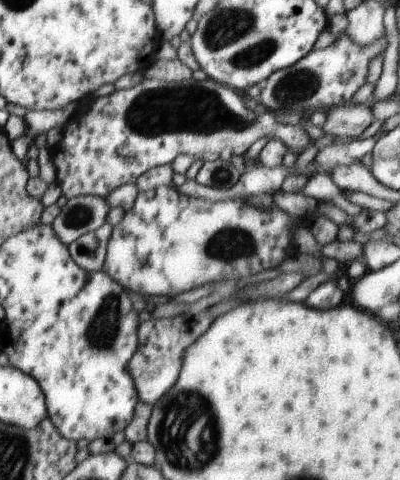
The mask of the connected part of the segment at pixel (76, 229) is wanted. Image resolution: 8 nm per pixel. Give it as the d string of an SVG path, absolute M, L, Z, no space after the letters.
M82 195L70 198L51 226L58 238L69 245L81 236L102 228L110 209L106 197Z

